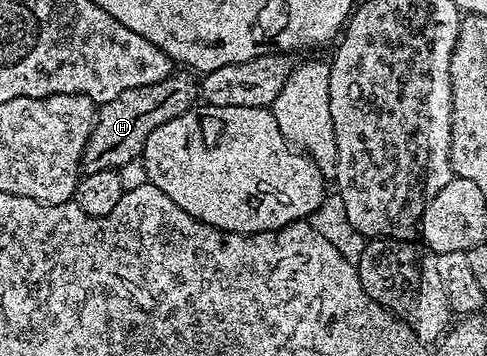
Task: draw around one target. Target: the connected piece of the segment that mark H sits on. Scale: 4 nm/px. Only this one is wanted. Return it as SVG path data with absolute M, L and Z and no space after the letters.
M174 73L161 81L155 81L155 85L127 89L127 93L119 93L115 101L100 104L97 120L81 158L82 172L99 173L103 169L116 169L127 165L127 161L142 158L147 137L155 133L159 125L179 117L198 102L198 80L192 74L181 74L185 75Z

